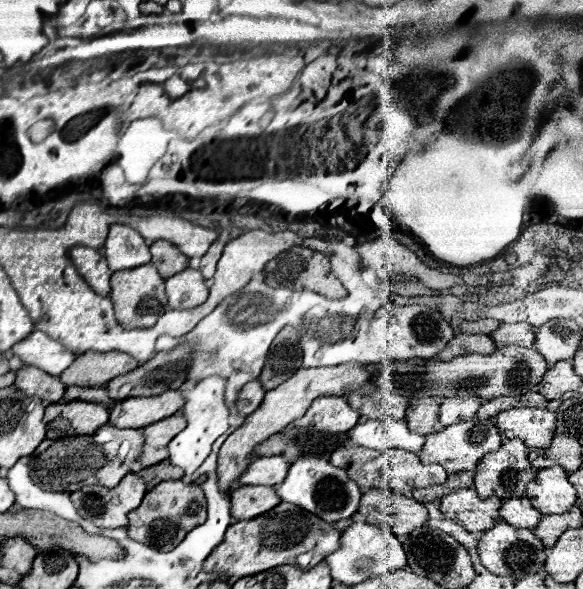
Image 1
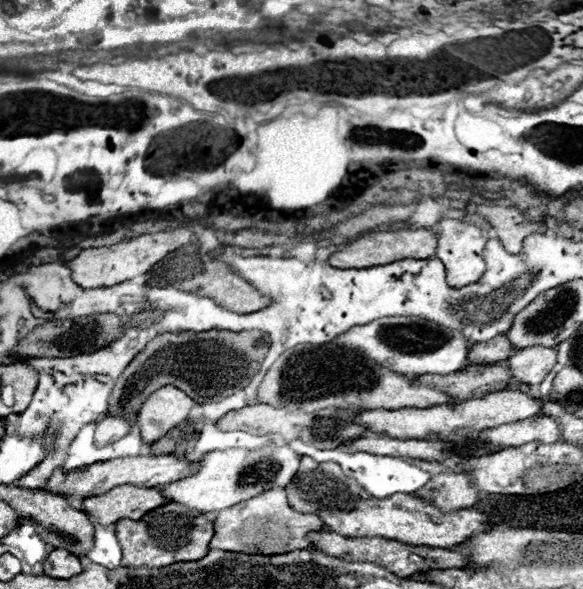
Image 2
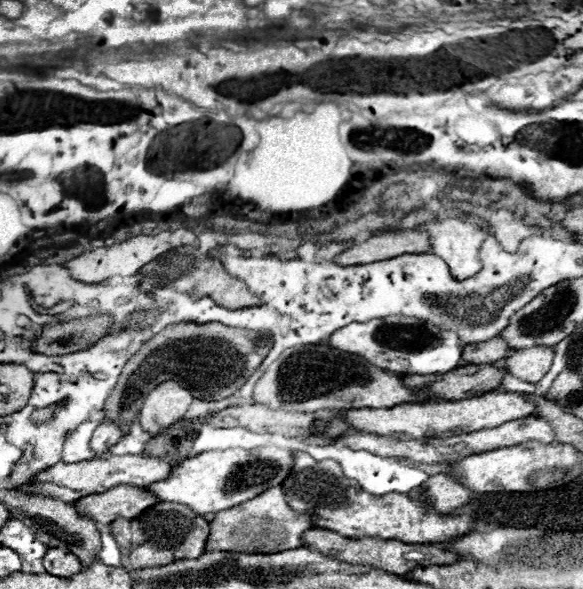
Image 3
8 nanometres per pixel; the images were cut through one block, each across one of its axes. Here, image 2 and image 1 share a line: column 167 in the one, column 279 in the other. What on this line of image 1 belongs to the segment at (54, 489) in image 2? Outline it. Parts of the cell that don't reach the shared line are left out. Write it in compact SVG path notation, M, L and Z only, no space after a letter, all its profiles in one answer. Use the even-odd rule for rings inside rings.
M254 458L248 470L238 480L240 486L276 486L284 482L288 474L288 462L284 458Z

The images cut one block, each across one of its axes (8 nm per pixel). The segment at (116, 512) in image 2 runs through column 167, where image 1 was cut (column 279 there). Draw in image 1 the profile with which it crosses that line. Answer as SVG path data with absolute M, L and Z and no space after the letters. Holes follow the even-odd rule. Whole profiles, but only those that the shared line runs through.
M240 486L232 490L230 500L232 516L236 520L256 518L256 514L264 514L282 502L270 486Z

